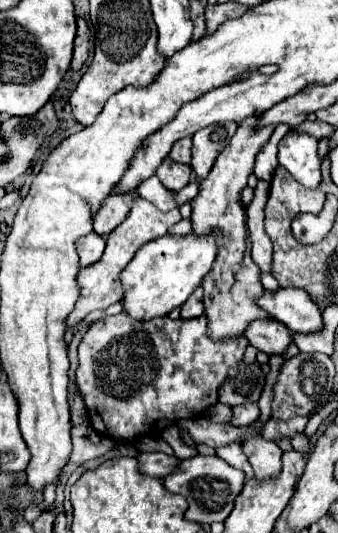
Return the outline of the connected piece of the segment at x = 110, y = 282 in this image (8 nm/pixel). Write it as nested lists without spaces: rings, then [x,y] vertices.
[[[134,199],[132,203],[132,209],[128,213],[128,217],[106,237],[106,249],[104,249],[104,255],[100,257],[100,261],[96,261],[94,265],[90,267],[84,267],[80,269],[78,273],[78,287],[80,287],[80,297],[76,301],[76,307],[74,311],[68,315],[66,319],[66,327],[72,329],[76,327],[88,313],[96,311],[96,309],[108,309],[112,303],[118,303],[122,299],[122,287],[120,287],[120,271],[122,267],[126,267],[134,253],[148,241],[154,241],[158,237],[164,237],[168,233],[168,229],[178,223],[182,217],[180,217],[180,211],[168,211],[168,213],[162,213],[162,211],[156,211],[156,207],[152,207],[152,203],[148,203],[146,199]]]

